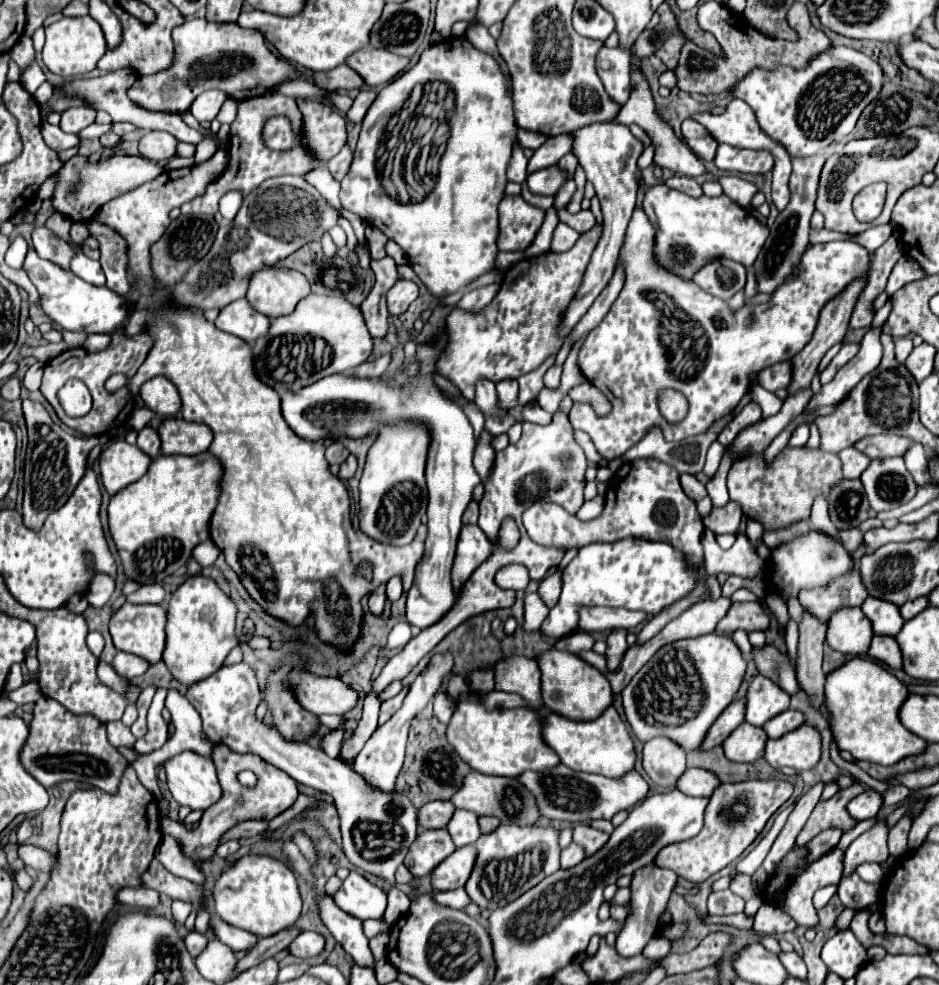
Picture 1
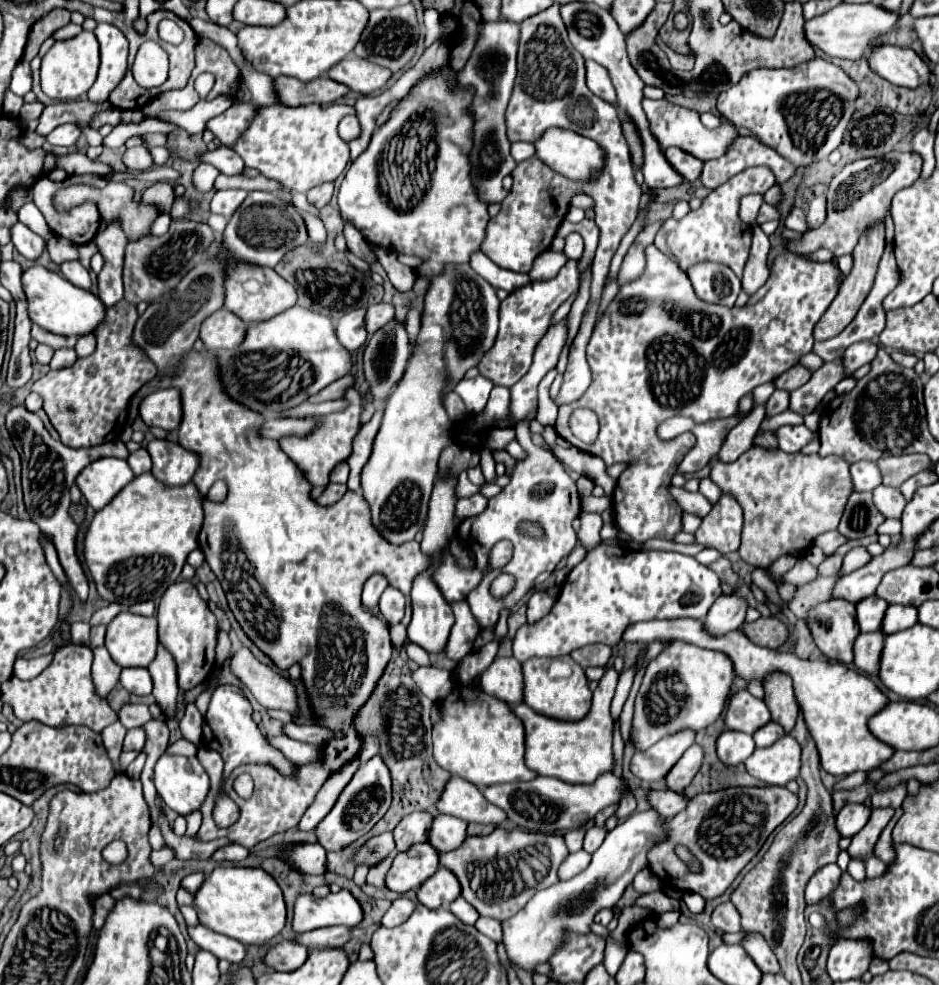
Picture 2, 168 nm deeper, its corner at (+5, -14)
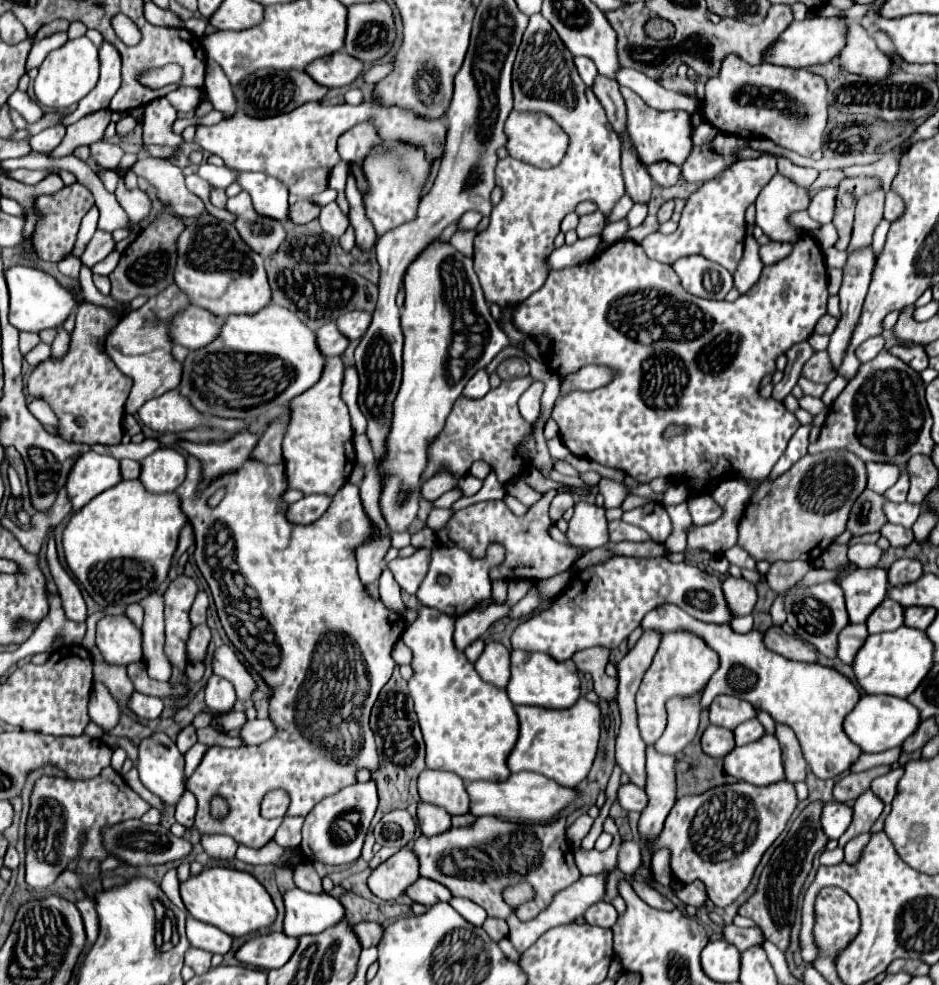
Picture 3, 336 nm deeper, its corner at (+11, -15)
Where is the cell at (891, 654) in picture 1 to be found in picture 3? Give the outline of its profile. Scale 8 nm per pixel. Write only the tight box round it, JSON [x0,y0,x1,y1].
[837,624,869,664]

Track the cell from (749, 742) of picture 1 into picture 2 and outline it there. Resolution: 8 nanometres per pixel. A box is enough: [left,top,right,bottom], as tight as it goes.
[717,729,755,767]

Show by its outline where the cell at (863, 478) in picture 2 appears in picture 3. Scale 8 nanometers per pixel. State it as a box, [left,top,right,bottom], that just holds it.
[867,462,901,494]

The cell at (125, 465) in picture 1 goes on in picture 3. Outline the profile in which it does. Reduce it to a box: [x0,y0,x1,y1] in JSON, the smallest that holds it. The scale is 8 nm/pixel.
[67,452,121,510]

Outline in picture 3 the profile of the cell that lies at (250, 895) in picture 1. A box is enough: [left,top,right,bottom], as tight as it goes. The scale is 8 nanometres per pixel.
[181,866,277,936]

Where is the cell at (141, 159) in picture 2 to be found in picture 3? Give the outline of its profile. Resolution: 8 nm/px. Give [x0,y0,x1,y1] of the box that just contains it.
[89,140,123,168]

